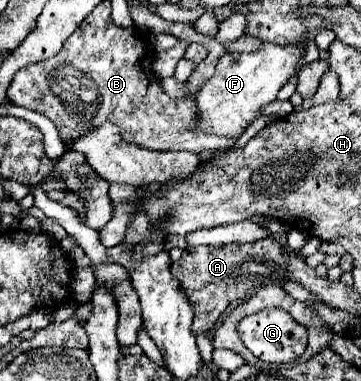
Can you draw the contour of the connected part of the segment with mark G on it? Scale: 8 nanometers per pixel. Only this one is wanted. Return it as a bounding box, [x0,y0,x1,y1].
[238,307,306,363]

